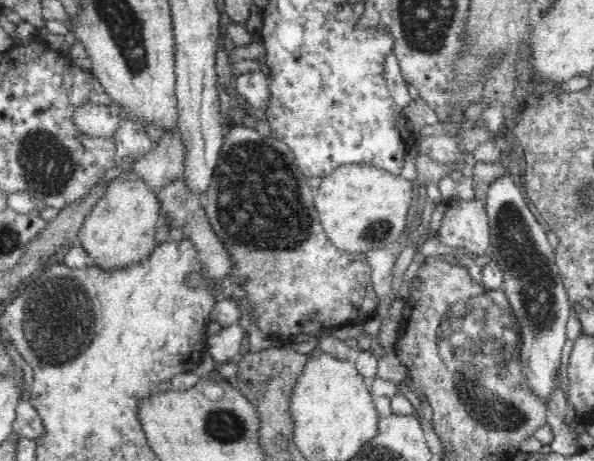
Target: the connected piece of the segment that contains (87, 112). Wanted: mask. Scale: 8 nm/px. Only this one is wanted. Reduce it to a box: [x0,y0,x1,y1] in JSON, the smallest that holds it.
[74,102,119,137]

